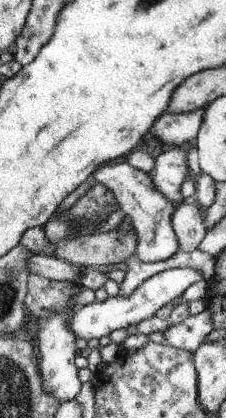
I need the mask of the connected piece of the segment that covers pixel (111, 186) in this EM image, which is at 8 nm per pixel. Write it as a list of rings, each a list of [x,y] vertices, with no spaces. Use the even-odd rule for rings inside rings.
[[[122,160],[109,162],[108,165],[96,167],[89,178],[90,182],[100,183],[112,193],[118,208],[130,217],[132,230],[136,237],[134,255],[142,262],[166,261],[179,250],[176,237],[171,229],[171,216],[175,205],[168,203],[160,191],[154,189],[150,177],[144,171],[130,167]]]

